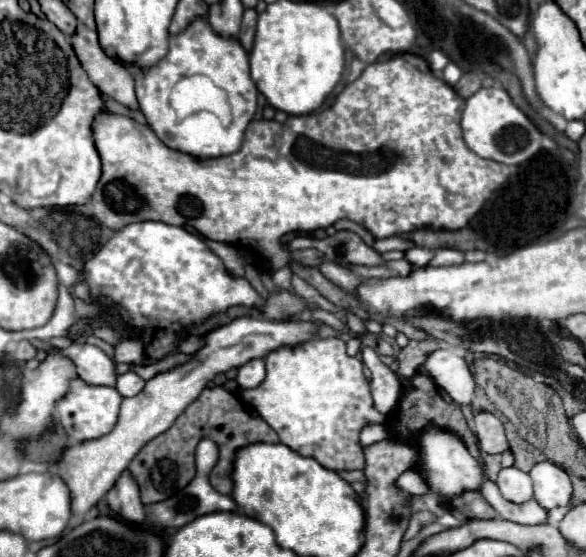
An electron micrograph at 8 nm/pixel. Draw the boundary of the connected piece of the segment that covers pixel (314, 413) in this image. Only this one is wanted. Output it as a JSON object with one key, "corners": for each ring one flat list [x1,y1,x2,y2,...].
{"corners":[[310,338,296,346,280,346,266,358,266,378,258,388,244,390,242,400,250,404,276,434,280,442,304,456,314,458,328,470,362,470,364,454,358,442,360,430,372,422,384,422,386,418,374,410,370,388,364,378,364,364,358,358,346,354,346,342,340,338]]}

